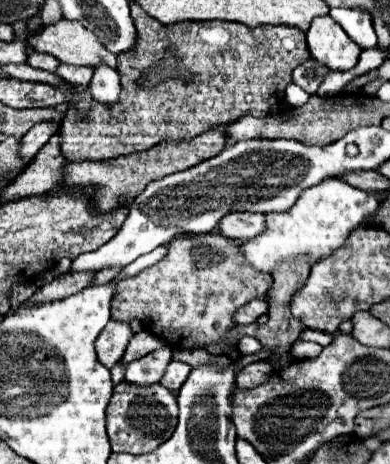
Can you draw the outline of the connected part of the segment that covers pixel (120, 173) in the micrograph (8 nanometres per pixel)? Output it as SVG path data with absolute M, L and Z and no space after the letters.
M218 126L218 128L212 128L210 132L206 132L198 138L192 138L188 142L182 142L182 140L180 142L164 142L164 144L156 144L144 152L128 154L128 156L104 160L104 162L70 162L66 166L66 176L60 186L62 188L76 188L76 186L82 188L88 184L96 186L94 208L98 212L108 212L116 206L130 204L130 200L134 200L134 196L138 196L138 192L142 192L152 180L160 180L168 174L192 168L206 158L214 158L216 154L222 152L224 142L226 142L224 126Z

